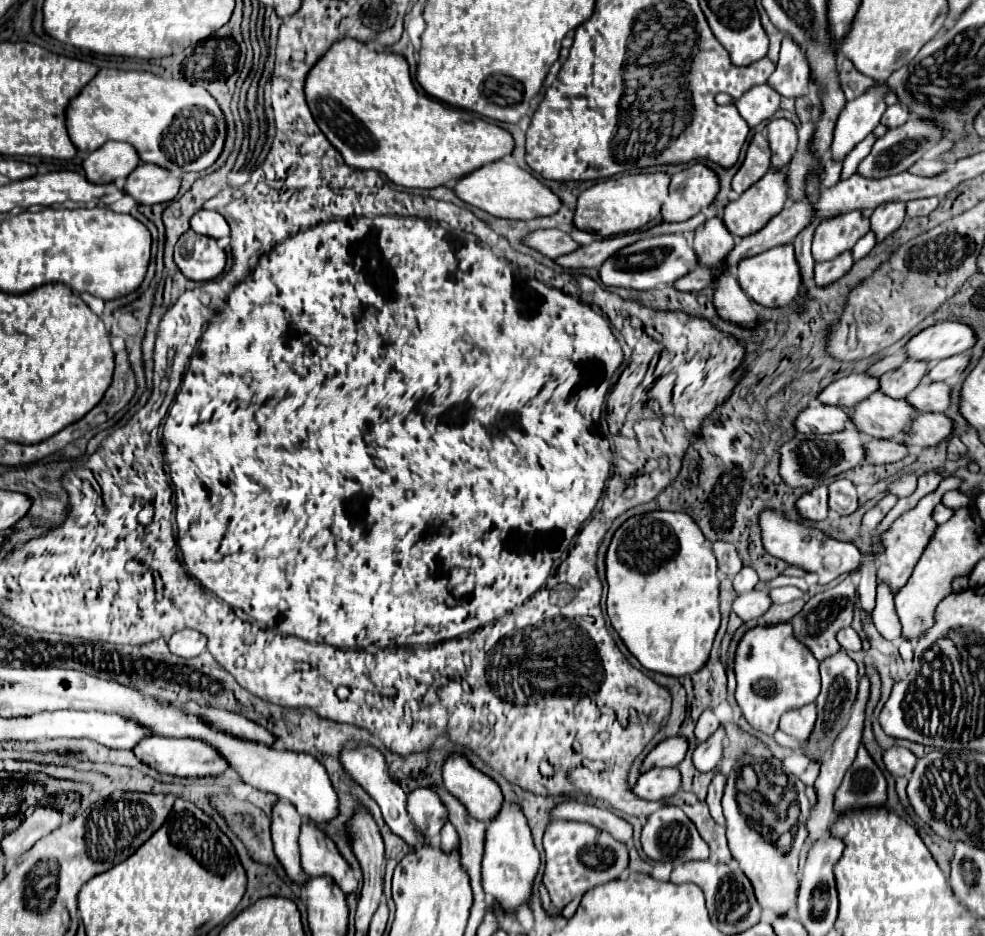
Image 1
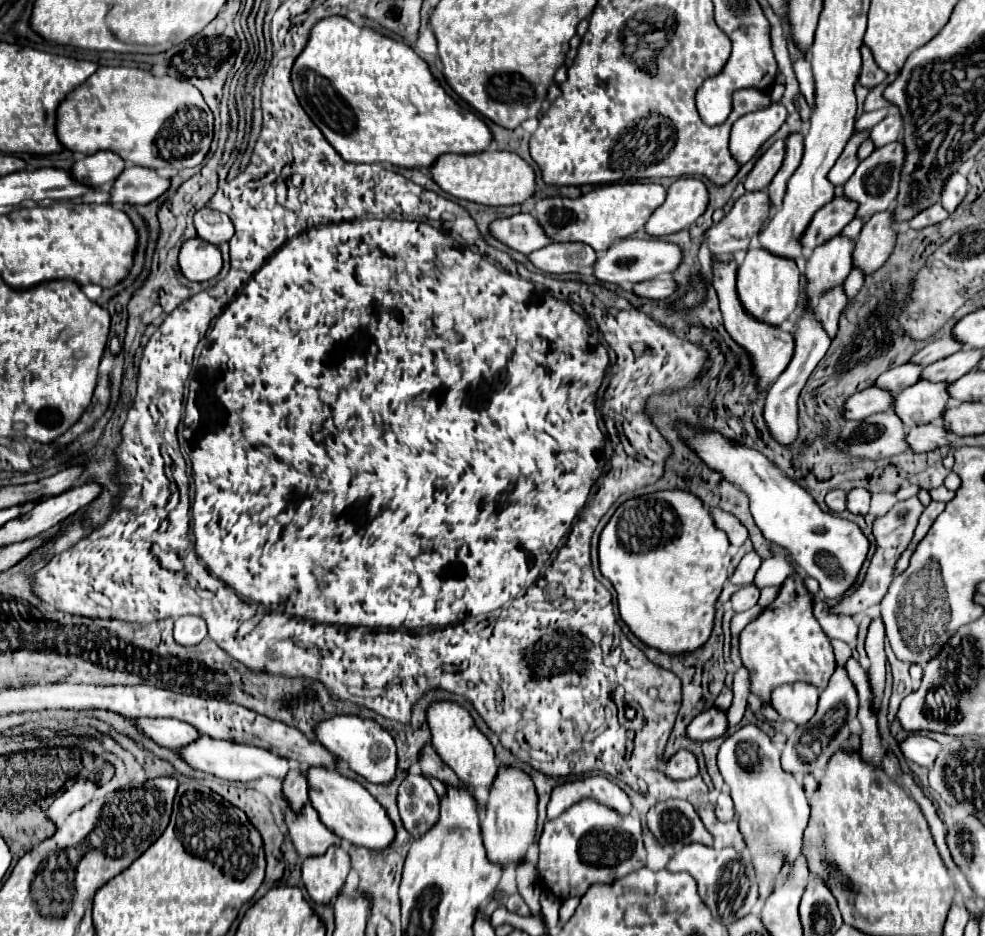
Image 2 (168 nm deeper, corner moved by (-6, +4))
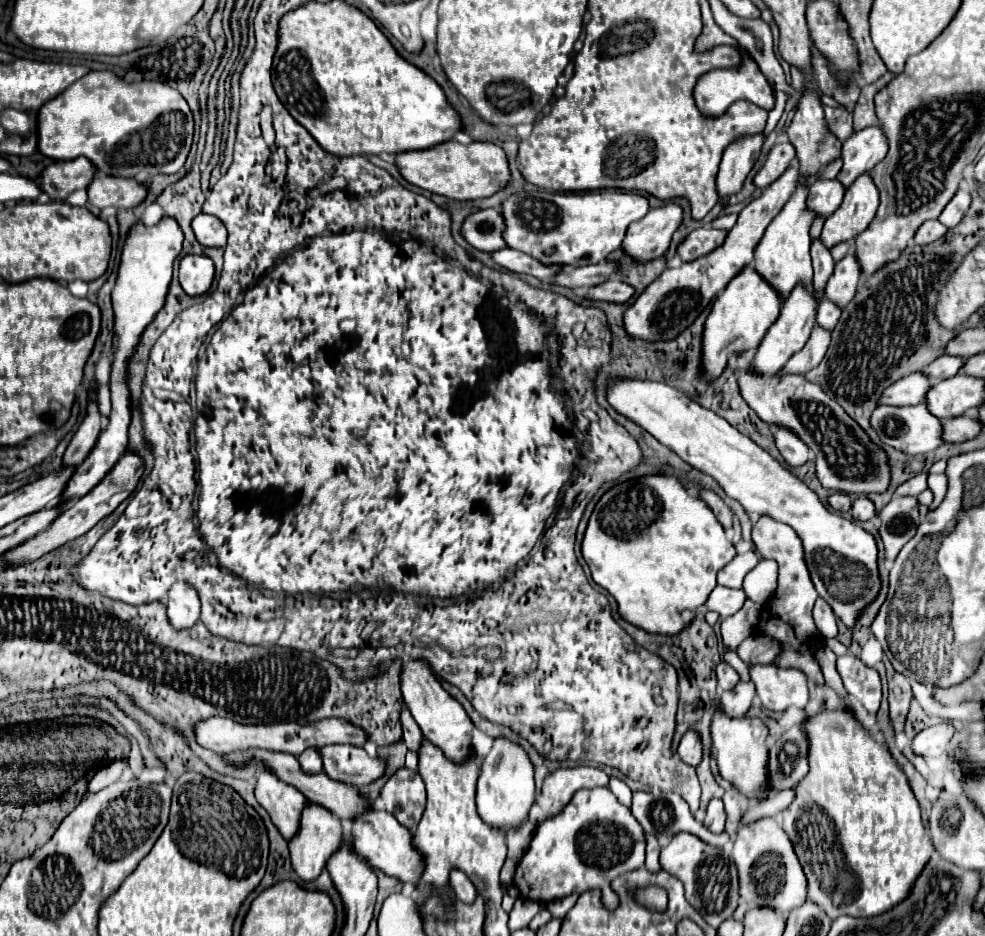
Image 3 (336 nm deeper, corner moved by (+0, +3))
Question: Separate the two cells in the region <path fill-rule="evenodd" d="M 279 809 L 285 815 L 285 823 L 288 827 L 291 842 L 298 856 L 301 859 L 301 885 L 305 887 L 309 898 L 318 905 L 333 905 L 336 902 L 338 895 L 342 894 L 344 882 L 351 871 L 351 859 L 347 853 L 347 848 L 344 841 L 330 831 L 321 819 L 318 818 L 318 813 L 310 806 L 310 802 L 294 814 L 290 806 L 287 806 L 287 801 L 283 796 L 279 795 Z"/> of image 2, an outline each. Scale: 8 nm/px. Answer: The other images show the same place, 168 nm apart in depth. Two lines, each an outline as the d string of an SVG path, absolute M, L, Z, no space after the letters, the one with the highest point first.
M279 795L278 800L282 805L279 809L285 815L285 823L291 842L301 861L309 858L321 858L321 855L325 855L330 847L345 845L344 841L334 831L330 831L322 823L321 819L318 818L318 813L310 806L310 802L306 803L302 811L294 814L290 806L287 806L287 801L283 796Z
M346 845L330 847L321 858L301 862L301 885L318 905L333 905L342 894L344 882L351 871Z

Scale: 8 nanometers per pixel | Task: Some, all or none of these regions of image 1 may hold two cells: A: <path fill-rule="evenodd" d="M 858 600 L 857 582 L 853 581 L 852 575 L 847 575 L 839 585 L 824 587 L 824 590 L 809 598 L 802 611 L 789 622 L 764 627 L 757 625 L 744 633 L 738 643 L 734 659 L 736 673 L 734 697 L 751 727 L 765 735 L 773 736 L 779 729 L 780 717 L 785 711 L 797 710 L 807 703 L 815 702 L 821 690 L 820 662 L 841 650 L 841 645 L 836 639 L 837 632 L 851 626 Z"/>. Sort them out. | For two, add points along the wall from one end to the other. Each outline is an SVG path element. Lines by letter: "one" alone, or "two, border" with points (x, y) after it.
A: two, border (789, 621), (793, 634), (819, 662)

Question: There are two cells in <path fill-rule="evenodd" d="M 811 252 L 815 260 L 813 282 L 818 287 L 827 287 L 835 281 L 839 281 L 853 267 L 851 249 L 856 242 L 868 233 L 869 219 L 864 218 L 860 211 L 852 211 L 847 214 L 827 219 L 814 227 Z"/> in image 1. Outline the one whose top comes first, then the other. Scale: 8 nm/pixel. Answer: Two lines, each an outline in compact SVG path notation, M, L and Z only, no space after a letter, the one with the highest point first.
M860 211L827 219L814 228L811 252L815 263L830 262L837 255L851 251L870 229L869 219Z
M851 251L837 255L836 259L830 262L815 263L813 282L818 287L827 287L835 281L839 281L853 267Z

